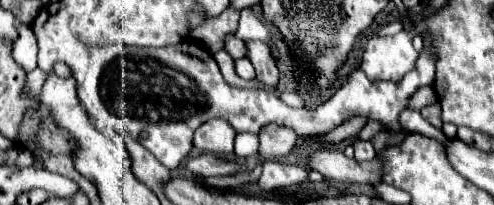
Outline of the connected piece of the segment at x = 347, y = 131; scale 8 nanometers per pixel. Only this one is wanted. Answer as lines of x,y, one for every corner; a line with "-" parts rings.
353,116
351,120
345,120
341,126
337,126
335,130
331,130
329,134
325,134
325,140
321,140
321,142
333,142
333,144
337,144
337,142
355,138
361,132
361,128
365,126
365,122
367,122
365,116

